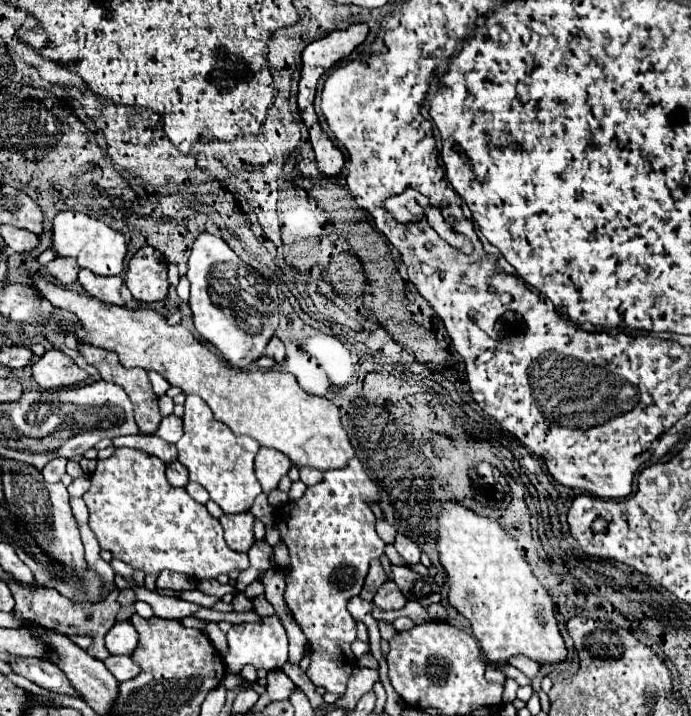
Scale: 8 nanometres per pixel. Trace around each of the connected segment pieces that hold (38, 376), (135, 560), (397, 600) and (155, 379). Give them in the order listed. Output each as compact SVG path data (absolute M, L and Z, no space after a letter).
M49 349L39 361L33 363L33 379L39 383L41 391L65 389L87 381L87 371L79 369L75 361L61 349Z
M117 449L113 457L97 461L91 479L91 489L83 495L89 507L89 527L97 535L101 549L109 549L113 557L133 565L133 569L143 569L145 573L169 569L193 579L215 579L231 569L247 569L247 553L231 551L225 545L221 523L209 515L207 507L197 503L185 489L171 487L165 481L165 463L159 457L137 449Z
M385 581L385 585L377 591L373 603L381 609L403 609L407 603L407 597L397 589L397 585L393 581Z
M151 371L149 373L149 379L151 379L151 385L153 385L153 391L157 393L157 397L163 397L165 395L165 391L171 387L159 373L155 373L155 371Z

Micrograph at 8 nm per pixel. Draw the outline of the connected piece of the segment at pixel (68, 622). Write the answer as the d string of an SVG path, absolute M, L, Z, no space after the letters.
M11 583L11 593L15 597L15 613L35 621L37 625L43 625L47 629L57 629L63 635L89 635L93 637L93 645L89 647L89 655L96 659L105 661L109 657L109 651L105 647L103 637L107 635L107 631L117 623L117 613L119 613L119 601L117 601L120 590L115 589L105 601L97 603L97 605L81 605L75 603L63 595L59 595L53 589L47 587L37 587L37 591L29 591L19 583Z

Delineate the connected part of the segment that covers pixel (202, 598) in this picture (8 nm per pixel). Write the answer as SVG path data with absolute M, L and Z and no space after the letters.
M195 589L195 591L181 591L181 593L183 593L181 597L183 597L185 601L193 601L193 603L197 603L197 605L201 605L201 607L209 607L209 609L211 609L211 607L215 607L215 605L221 601L219 597L205 595L205 593L197 591L197 589Z

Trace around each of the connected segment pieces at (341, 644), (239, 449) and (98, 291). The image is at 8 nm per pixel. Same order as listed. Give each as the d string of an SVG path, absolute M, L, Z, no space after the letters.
M349 459L343 469L325 471L325 479L319 485L307 487L305 495L299 501L289 501L277 511L277 529L281 533L281 541L289 547L293 569L285 573L287 589L285 601L291 613L297 617L305 637L311 645L311 665L307 667L307 677L313 685L325 687L329 693L345 693L347 679L353 671L355 655L351 653L351 643L357 639L355 619L347 611L347 601L353 595L359 595L363 581L369 571L369 563L375 557L383 555L385 543L379 539L375 531L375 515L365 503L363 491L377 491L377 485L367 477L359 459Z
M187 395L185 415L183 415L185 433L177 443L179 463L187 467L189 481L195 481L207 489L211 499L225 513L249 511L255 497L261 493L261 483L253 471L253 459L259 451L259 443L251 437L237 437L227 429L227 425L215 421L211 409L197 395Z
M81 269L79 283L91 297L99 301L113 303L113 305L125 305L125 299L121 297L121 287L123 287L121 277L99 277L91 273L89 269Z

